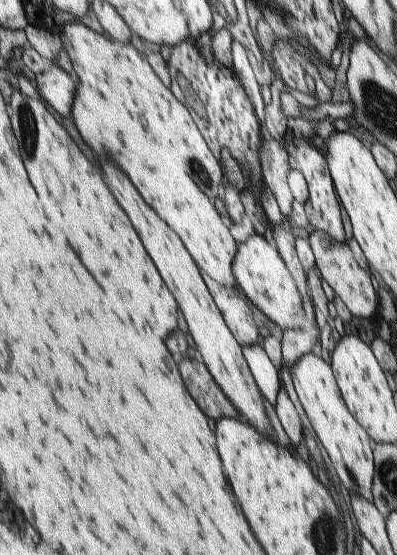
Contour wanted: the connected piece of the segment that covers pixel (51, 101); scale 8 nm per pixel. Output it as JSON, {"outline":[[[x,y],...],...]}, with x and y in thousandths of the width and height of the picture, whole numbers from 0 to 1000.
{"outline":[[[128,112],[116,132],[96,137],[96,164],[103,175],[136,196],[146,207],[181,207],[181,189],[196,168],[194,133],[181,135],[151,117]]]}

